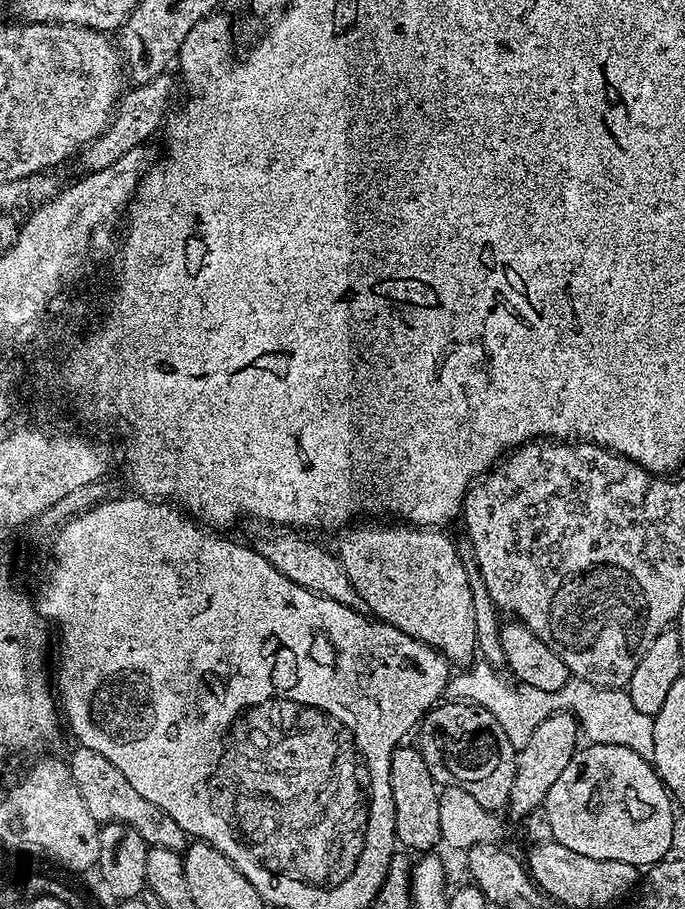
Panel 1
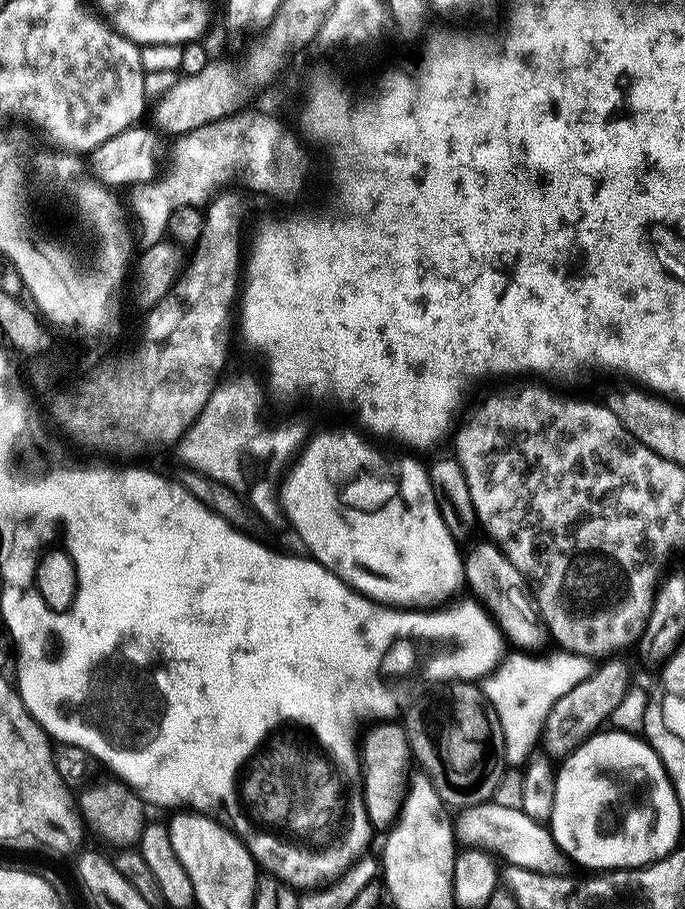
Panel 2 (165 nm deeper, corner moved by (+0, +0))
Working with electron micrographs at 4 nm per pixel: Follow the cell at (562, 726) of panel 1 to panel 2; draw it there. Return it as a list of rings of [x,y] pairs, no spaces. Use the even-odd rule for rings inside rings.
[[[624,658],[605,659],[601,668],[600,665],[593,667],[586,682],[578,682],[578,686],[570,690],[570,694],[562,694],[562,698],[554,702],[542,733],[542,744],[544,742],[547,748],[545,751],[551,757],[563,758],[570,755],[582,742],[586,742],[611,721],[614,710],[630,690],[628,664],[620,659]]]

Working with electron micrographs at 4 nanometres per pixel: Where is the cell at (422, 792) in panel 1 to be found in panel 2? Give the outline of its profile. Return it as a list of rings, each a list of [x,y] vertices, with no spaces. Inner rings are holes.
[[[376,722],[372,729],[364,736],[364,741],[358,744],[358,780],[362,785],[362,801],[368,821],[372,823],[373,829],[386,830],[391,827],[396,813],[400,811],[400,801],[404,799],[406,791],[406,772],[404,770],[410,764],[410,749],[408,747],[408,736],[403,727],[396,722]]]

